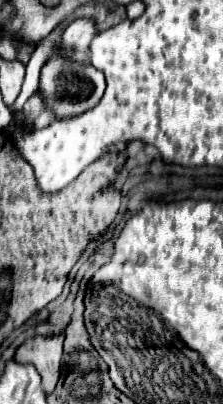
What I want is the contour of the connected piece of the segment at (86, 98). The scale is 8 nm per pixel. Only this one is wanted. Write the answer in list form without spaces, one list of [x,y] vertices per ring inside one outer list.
[[[53,52],[53,56],[41,68],[39,90],[41,90],[45,108],[51,110],[55,114],[55,118],[79,116],[101,100],[101,96],[105,92],[105,76],[103,76],[103,72],[91,68],[91,64],[73,62],[71,58],[63,56],[59,52]]]

